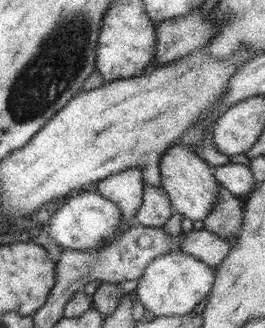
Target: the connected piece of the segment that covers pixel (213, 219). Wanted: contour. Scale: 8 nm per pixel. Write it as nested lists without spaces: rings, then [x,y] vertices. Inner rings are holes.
[[[220,185],[217,200],[203,223],[204,228],[210,230],[211,234],[217,234],[217,238],[225,238],[231,242],[241,235],[243,218],[241,200]]]

